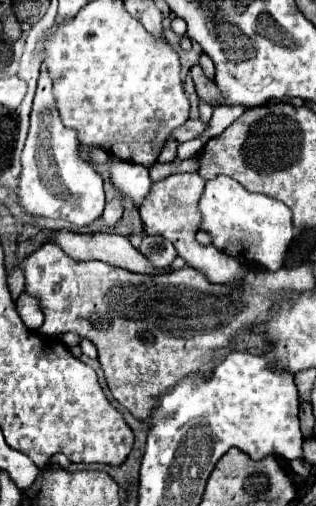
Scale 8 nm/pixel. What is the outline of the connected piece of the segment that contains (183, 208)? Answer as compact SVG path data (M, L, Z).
M170 174L168 178L154 182L154 188L150 188L146 200L140 204L140 218L146 234L164 236L178 248L178 256L184 258L196 270L204 272L210 282L228 284L240 274L244 274L246 268L224 252L218 252L214 246L200 246L194 240L194 230L198 230L198 224L202 222L198 202L204 192L204 184L206 182L198 174Z

